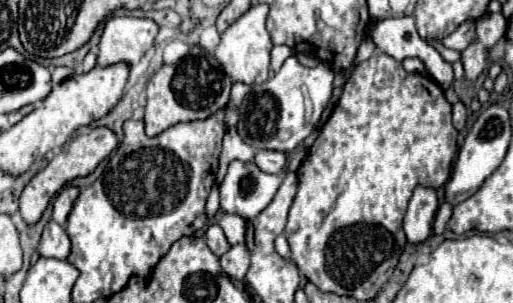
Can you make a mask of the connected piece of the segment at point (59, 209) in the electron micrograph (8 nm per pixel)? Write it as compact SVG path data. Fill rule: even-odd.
M66 185L66 187L56 195L56 199L54 199L54 213L52 213L52 219L54 219L56 223L60 223L60 225L66 223L66 217L68 217L68 213L70 213L72 203L76 201L78 193L80 193L78 187Z

